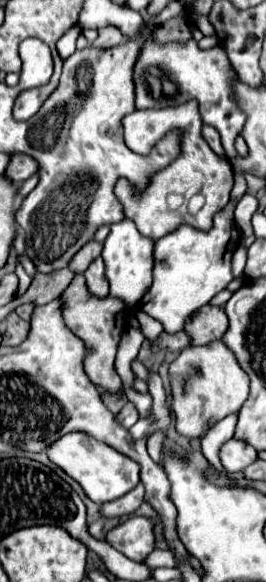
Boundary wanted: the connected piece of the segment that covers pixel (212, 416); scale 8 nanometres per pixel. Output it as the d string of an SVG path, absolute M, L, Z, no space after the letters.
M212 341L210 345L202 345L202 347L188 347L184 349L168 367L168 375L170 375L170 389L172 389L172 415L176 419L176 431L188 439L200 439L206 435L206 431L218 423L220 419L224 419L230 413L240 411L240 407L244 405L244 401L248 399L250 393L250 377L246 377L246 373L242 371L242 367L238 365L234 353L230 353L230 349L222 343L222 341Z

